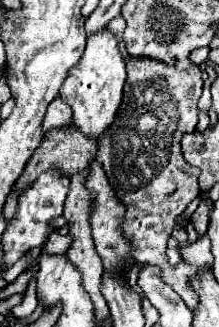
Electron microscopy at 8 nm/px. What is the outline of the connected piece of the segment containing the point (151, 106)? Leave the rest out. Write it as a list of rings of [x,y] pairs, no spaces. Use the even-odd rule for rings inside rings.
[[[122,16],[110,21],[108,29],[116,35],[119,48],[126,55],[126,93],[120,105],[120,113],[112,123],[112,129],[104,133],[98,141],[96,161],[102,165],[116,197],[126,207],[126,217],[122,221],[122,231],[130,237],[132,257],[138,263],[158,265],[162,269],[162,279],[176,289],[188,309],[196,309],[196,291],[190,287],[190,277],[196,275],[198,267],[176,265],[170,267],[166,257],[168,239],[176,225],[176,217],[188,207],[192,199],[200,195],[198,175],[200,169],[188,165],[182,157],[180,139],[196,129],[198,121],[198,99],[202,95],[200,67],[186,71],[172,69],[162,61],[152,61],[150,57],[132,57],[126,53],[123,40],[126,22]]]

